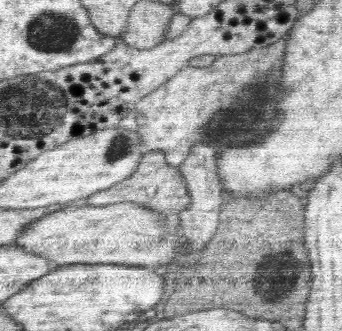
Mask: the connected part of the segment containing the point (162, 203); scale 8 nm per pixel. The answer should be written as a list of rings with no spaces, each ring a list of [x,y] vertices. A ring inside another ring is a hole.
[[[153,150],[153,153],[145,153],[139,160],[138,168],[135,169],[129,179],[120,181],[119,185],[112,185],[111,189],[105,189],[103,193],[94,193],[91,197],[87,197],[87,205],[107,206],[131,201],[131,203],[143,205],[147,209],[159,211],[163,215],[183,211],[191,203],[189,193],[187,193],[185,183],[179,175],[179,168],[169,165],[164,157],[164,151]]]

